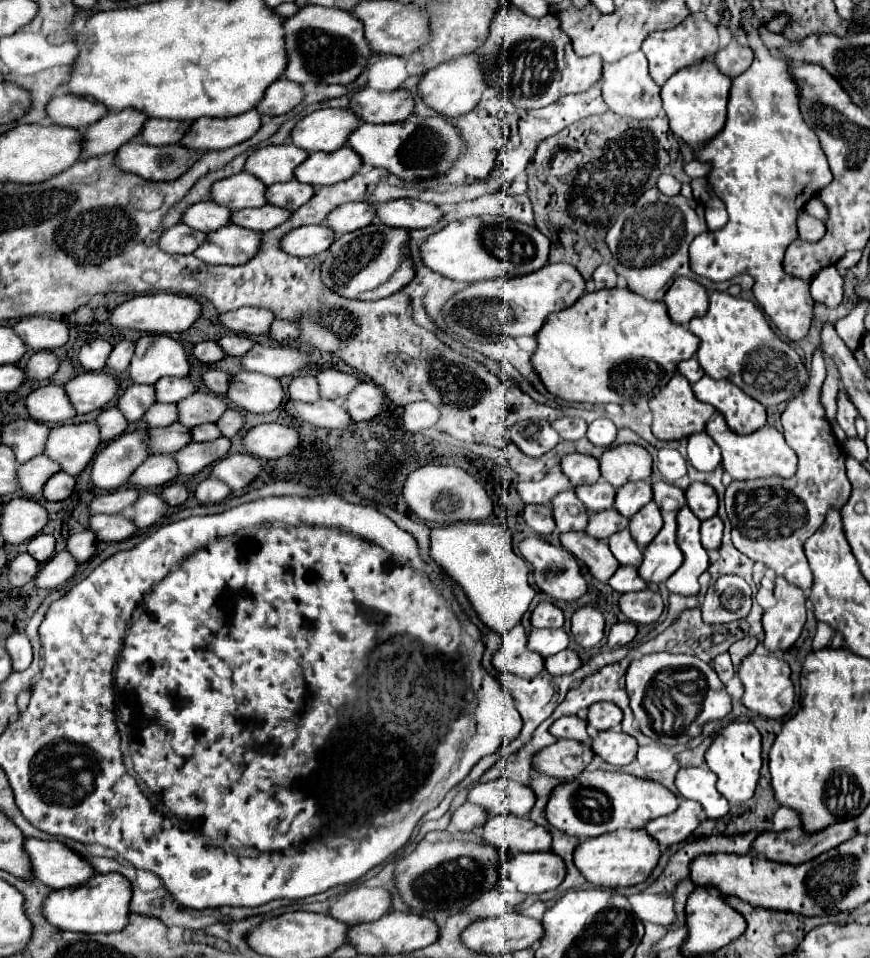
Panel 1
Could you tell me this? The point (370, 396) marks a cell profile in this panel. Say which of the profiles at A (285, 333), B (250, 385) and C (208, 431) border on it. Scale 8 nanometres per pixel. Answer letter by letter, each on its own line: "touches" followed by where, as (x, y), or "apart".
A: apart
B: apart
C: apart

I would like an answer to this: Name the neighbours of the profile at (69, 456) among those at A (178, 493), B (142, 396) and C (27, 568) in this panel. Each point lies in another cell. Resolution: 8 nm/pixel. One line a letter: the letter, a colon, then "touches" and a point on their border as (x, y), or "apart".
A: apart
B: apart
C: apart

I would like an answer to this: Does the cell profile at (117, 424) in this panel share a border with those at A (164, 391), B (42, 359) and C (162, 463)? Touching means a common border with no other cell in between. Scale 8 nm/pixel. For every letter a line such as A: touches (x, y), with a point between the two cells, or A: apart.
A: apart
B: apart
C: apart

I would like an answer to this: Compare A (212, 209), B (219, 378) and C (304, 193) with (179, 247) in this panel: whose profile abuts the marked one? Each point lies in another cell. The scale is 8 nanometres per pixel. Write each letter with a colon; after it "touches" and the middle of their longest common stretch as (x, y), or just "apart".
A: touches (192, 229)
B: apart
C: apart

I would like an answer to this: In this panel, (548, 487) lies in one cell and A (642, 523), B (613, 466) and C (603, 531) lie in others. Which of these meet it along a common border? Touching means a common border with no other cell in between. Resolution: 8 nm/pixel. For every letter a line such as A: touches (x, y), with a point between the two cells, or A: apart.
A: apart
B: apart
C: apart

